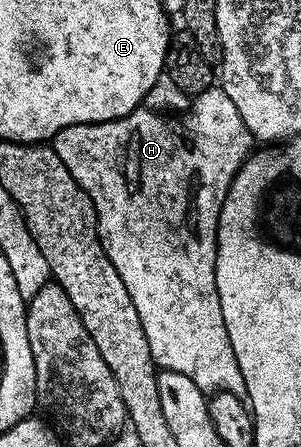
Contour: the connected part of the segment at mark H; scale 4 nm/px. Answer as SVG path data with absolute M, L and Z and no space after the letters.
M222 86L208 88L200 96L195 97L195 99L191 101L187 112L177 115L175 118L169 118L167 115L159 112L137 110L117 120L107 120L106 122L98 122L97 124L75 124L74 126L66 126L62 130L58 130L58 134L52 137L50 146L56 151L58 158L62 158L66 170L70 170L74 182L78 182L78 186L82 190L86 190L86 194L94 202L96 227L100 230L100 241L104 247L104 252L110 258L110 262L114 262L114 270L118 270L118 278L122 278L122 283L126 285L126 290L130 294L130 302L134 302L134 310L138 310L138 318L142 318L142 330L146 330L146 338L150 342L150 354L152 355L152 361L156 363L157 369L186 374L186 378L190 378L190 382L194 382L194 386L198 386L205 394L225 392L226 394L234 394L241 398L247 397L246 382L242 378L242 370L238 370L238 358L234 358L234 346L230 346L228 316L224 316L224 296L220 296L220 220L224 220L224 207L228 205L228 190L234 182L234 178L238 174L240 167L242 167L245 160L252 155L254 151L254 141L250 130L246 126L246 122L242 122L242 114L238 114L238 106L234 106L234 102L230 102L230 94L226 94L226 90Z

